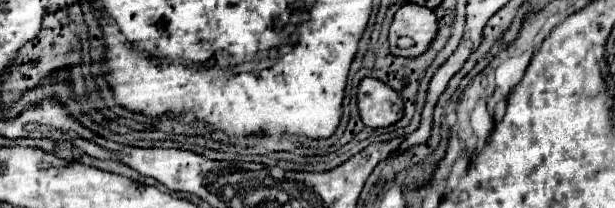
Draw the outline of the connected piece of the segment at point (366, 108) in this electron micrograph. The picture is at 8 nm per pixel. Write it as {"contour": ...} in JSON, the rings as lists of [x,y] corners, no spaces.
{"contour":[[[364,78],[358,86],[358,112],[366,126],[382,128],[402,118],[402,98],[384,82],[376,78]]]}

